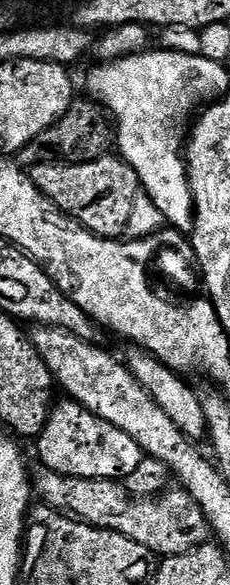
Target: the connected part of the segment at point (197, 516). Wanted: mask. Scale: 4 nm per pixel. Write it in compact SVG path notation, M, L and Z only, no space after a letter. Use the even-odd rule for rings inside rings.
M38 463L36 467L31 472L31 488L44 507L82 520L84 524L123 534L123 538L131 538L131 542L147 546L154 557L187 554L187 550L195 550L210 539L209 522L199 502L183 490L166 490L156 498L134 500L121 480L68 476L51 470L43 463Z

